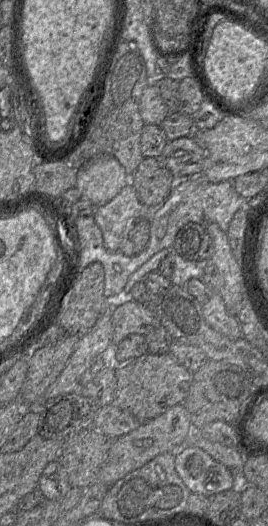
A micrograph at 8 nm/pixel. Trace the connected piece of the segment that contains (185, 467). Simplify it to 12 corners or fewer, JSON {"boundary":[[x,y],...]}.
{"boundary":[[193,445],[175,452],[191,493],[211,497],[238,474]]}

